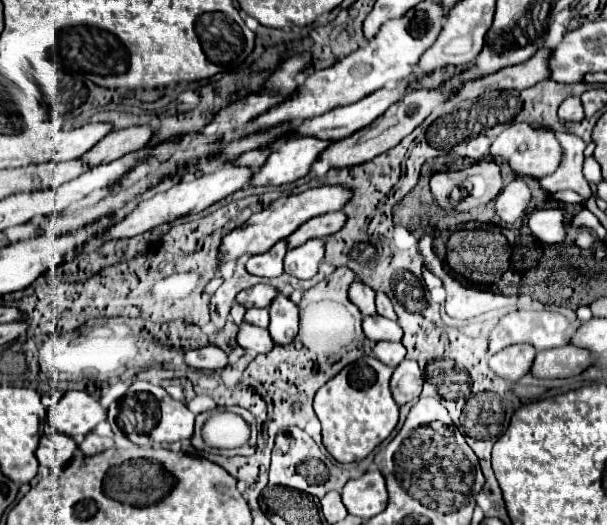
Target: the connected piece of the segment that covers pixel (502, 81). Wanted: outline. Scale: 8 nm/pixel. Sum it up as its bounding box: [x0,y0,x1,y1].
[456,47,550,99]

